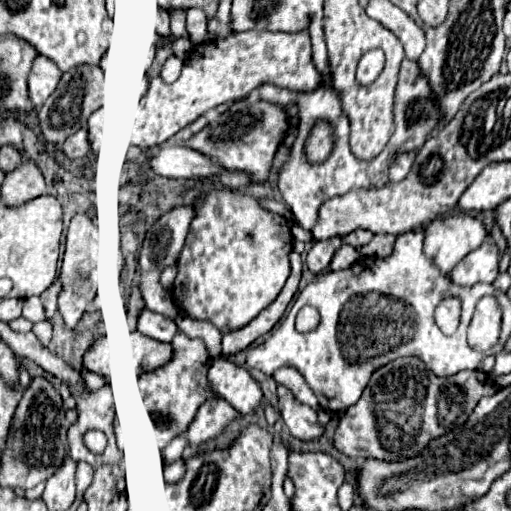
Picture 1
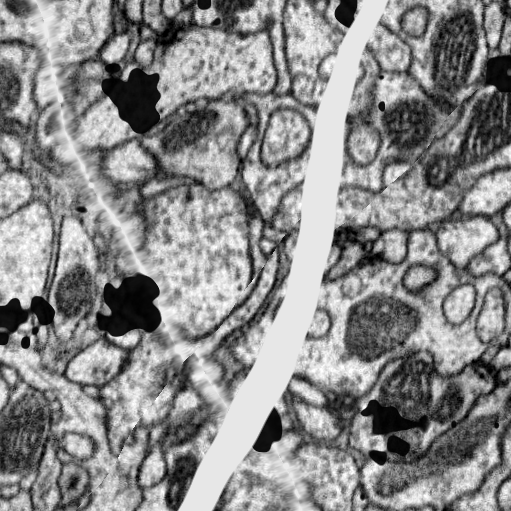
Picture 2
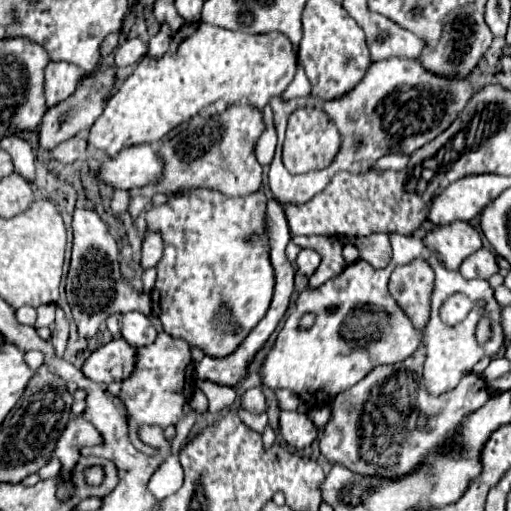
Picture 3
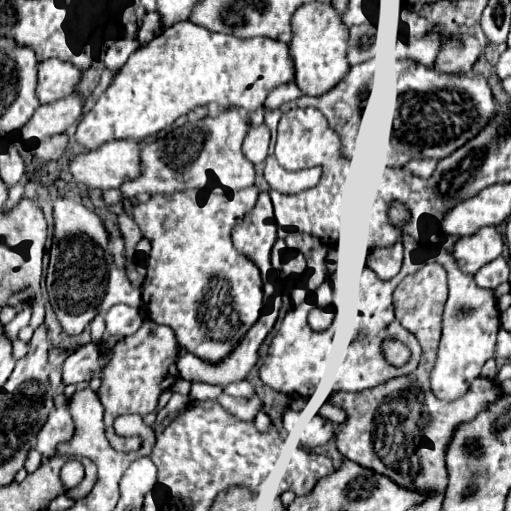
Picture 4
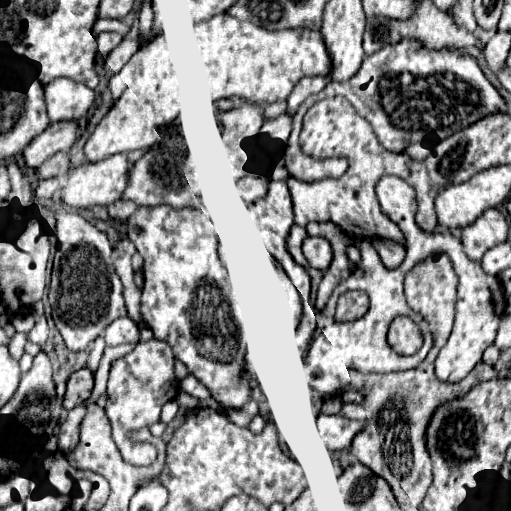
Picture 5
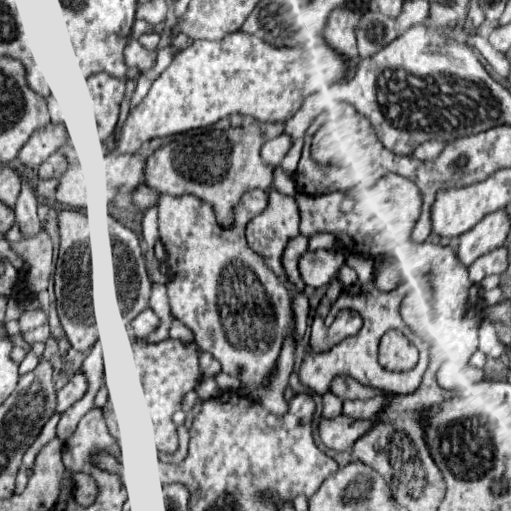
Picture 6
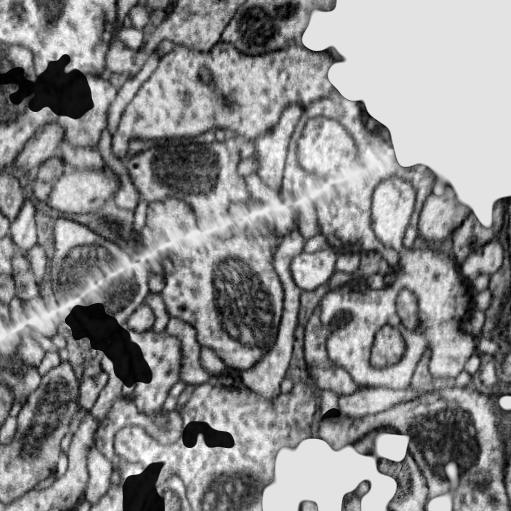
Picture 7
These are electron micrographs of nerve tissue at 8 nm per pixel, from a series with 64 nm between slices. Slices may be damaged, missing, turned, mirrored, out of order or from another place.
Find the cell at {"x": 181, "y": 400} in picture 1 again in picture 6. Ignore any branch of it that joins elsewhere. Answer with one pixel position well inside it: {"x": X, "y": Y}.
{"x": 165, "y": 372}

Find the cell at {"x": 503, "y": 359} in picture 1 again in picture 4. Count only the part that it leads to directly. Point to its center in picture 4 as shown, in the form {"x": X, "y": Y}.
{"x": 509, "y": 370}

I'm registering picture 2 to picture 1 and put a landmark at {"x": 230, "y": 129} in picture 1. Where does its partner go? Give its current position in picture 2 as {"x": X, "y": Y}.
{"x": 196, "y": 126}

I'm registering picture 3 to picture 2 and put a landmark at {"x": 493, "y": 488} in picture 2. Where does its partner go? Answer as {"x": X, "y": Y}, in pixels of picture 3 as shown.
{"x": 480, "y": 499}

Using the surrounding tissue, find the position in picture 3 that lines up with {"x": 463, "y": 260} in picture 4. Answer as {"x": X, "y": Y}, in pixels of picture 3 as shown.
{"x": 447, "y": 255}

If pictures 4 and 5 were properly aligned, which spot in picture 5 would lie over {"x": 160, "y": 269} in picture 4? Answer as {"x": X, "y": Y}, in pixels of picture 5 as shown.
{"x": 154, "y": 282}

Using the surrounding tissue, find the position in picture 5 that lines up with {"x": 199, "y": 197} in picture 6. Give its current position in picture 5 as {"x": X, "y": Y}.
{"x": 171, "y": 207}

